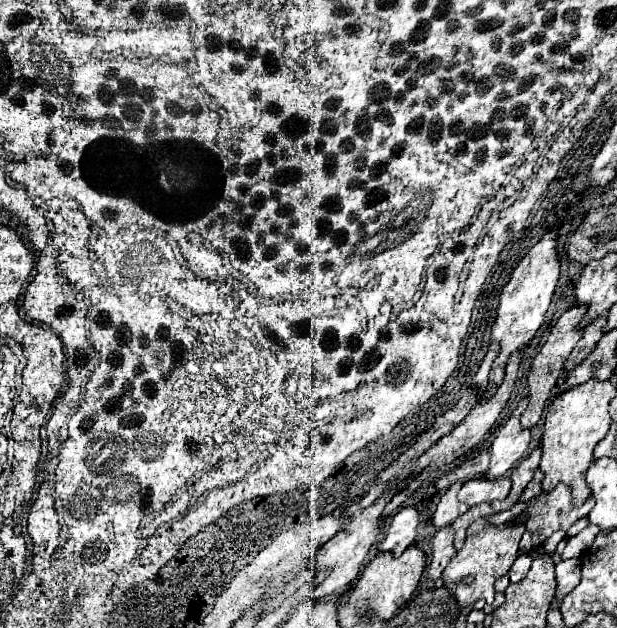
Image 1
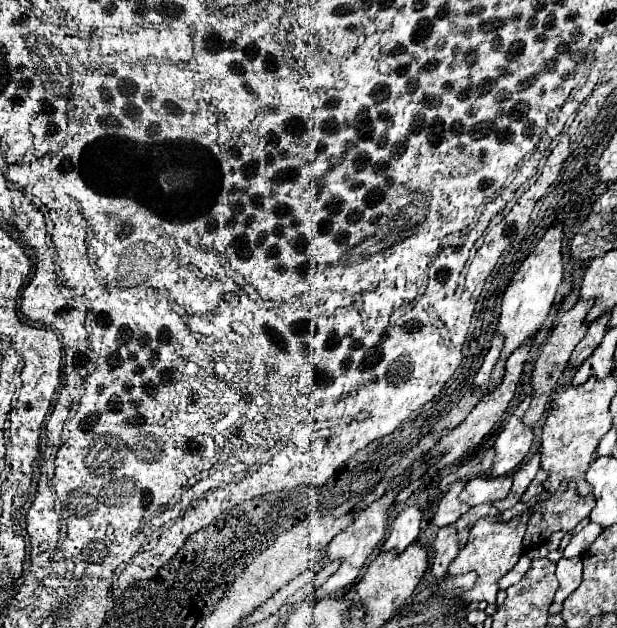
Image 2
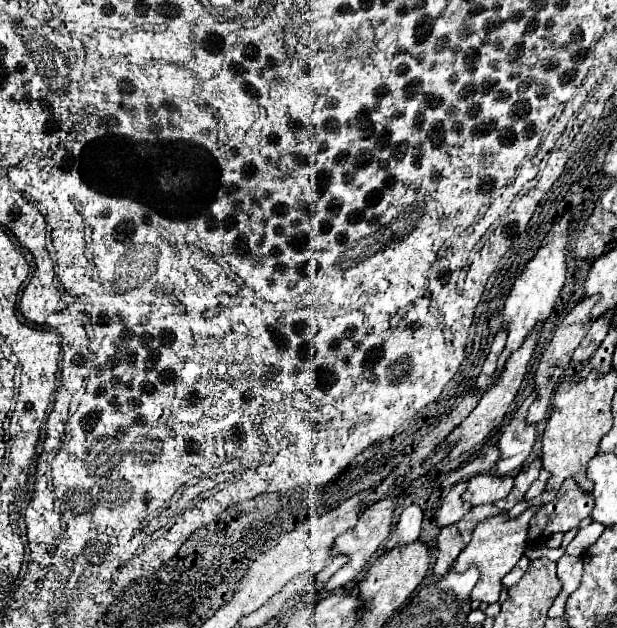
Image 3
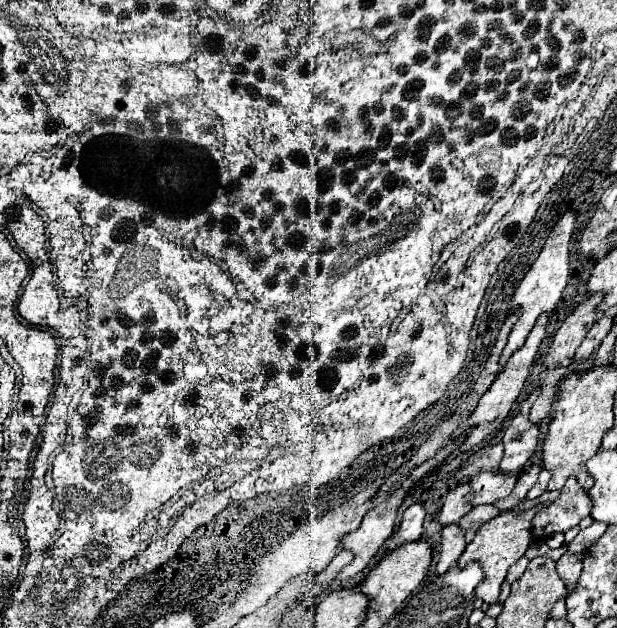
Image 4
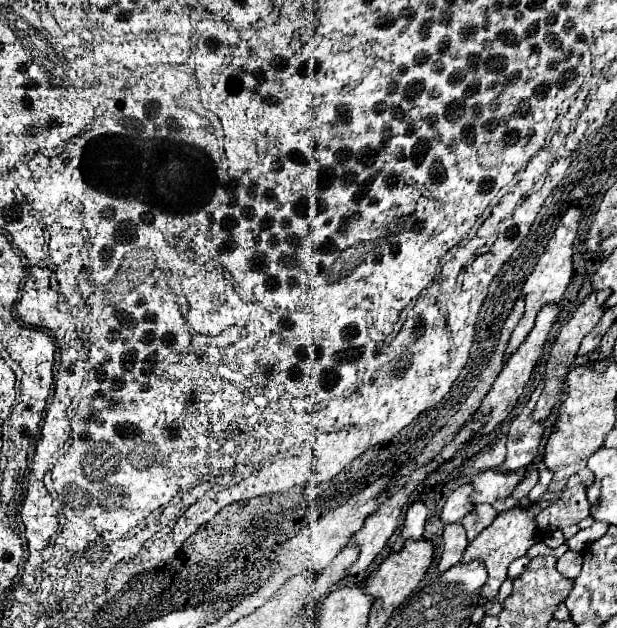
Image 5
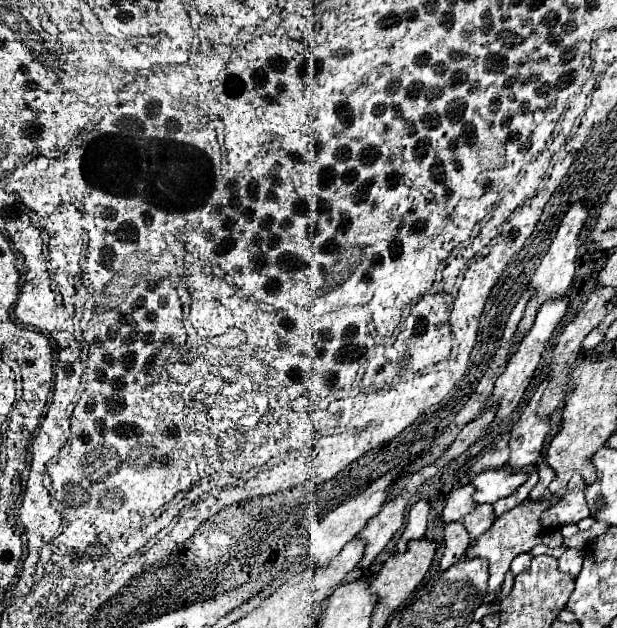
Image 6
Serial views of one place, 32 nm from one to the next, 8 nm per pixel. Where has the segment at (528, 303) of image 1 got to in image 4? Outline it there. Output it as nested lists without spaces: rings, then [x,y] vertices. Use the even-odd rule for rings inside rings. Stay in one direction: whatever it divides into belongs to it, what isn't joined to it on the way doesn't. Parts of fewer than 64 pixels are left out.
[[[570,210],[554,226],[554,230],[552,230],[550,238],[546,240],[546,246],[540,252],[538,260],[532,264],[532,268],[528,270],[528,274],[520,280],[520,284],[516,288],[516,294],[512,296],[512,302],[510,302],[510,314],[514,314],[518,306],[522,306],[522,310],[518,312],[518,322],[514,324],[514,328],[510,332],[510,338],[508,338],[508,344],[504,348],[504,354],[502,354],[502,360],[500,360],[502,366],[508,360],[508,356],[512,356],[524,344],[528,332],[534,328],[536,318],[542,312],[548,312],[550,308],[556,308],[556,304],[560,302],[562,290],[566,288],[568,276],[570,276],[570,242],[574,238],[574,230],[576,230],[576,212]]]

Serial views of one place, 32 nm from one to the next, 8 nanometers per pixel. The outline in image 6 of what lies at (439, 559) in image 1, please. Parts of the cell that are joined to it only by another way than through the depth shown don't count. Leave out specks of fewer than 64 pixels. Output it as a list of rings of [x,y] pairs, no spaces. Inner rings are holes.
[[[462,522],[446,524],[444,554],[442,554],[442,560],[440,560],[440,570],[448,570],[454,562],[458,562],[466,554],[468,546],[470,546],[470,538],[468,538],[468,532],[466,532]]]

